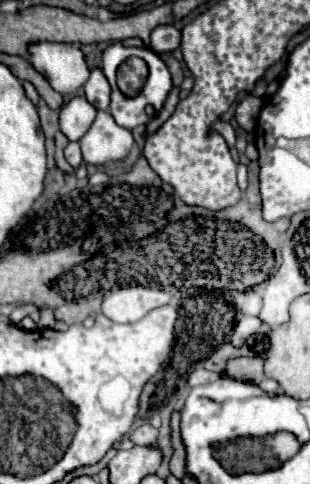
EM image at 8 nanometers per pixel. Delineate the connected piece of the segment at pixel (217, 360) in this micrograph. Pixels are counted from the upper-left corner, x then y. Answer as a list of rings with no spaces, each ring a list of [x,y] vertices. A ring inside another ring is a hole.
[[[224,343],[218,351],[214,351],[206,361],[204,361],[204,367],[208,371],[218,371],[220,375],[226,375],[226,363],[228,359],[232,359],[234,355],[234,347],[230,343]]]

